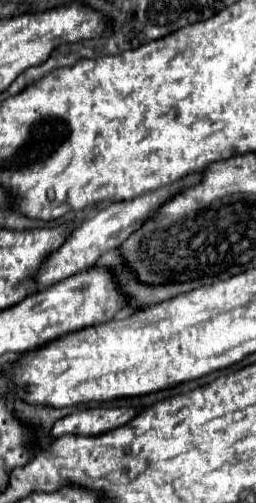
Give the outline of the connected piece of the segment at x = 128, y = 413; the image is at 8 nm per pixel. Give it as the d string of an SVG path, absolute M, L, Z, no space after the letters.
M88 408L78 410L66 418L60 418L52 430L50 436L62 436L62 434L80 434L80 436L98 436L104 432L110 432L126 422L130 422L138 414L136 408Z

